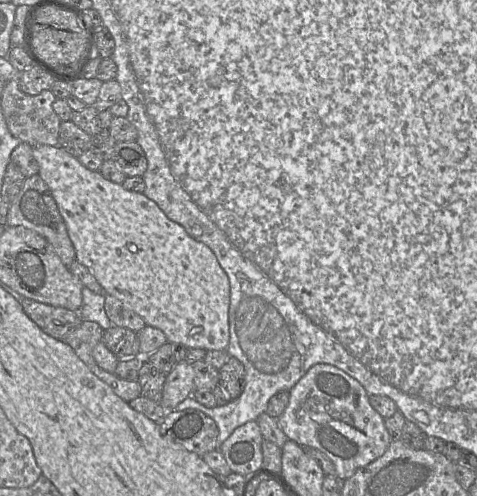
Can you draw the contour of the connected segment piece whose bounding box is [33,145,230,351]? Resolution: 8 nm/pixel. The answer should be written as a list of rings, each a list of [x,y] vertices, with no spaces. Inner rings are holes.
[[[35,146],[33,147],[33,156],[39,166],[38,175],[50,189],[58,210],[65,221],[68,235],[76,251],[76,260],[91,271],[98,283],[102,286],[104,293],[122,301],[126,307],[141,316],[146,322],[146,325],[162,330],[168,342],[172,344],[182,344],[187,348],[201,348],[206,351],[226,350],[230,340],[230,285],[226,272],[221,267],[212,250],[202,242],[191,237],[181,225],[169,219],[157,203],[148,198],[144,193],[127,190],[122,184],[116,184],[105,179],[99,171],[89,170],[83,166],[76,157],[59,146]]]

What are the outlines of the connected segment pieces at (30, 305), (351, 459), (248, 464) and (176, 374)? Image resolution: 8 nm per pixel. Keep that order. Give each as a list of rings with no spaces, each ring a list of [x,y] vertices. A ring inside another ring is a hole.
[[[23,298],[21,303],[27,316],[45,333],[58,340],[63,340],[83,322],[77,311],[54,307],[28,298]]]
[[[326,363],[313,365],[292,387],[289,403],[278,418],[278,424],[290,440],[323,452],[335,465],[340,480],[349,479],[356,471],[382,456],[391,443],[385,419],[371,406],[369,395],[361,384],[343,370]]]
[[[249,421],[234,430],[220,447],[232,472],[247,476],[263,468],[263,439],[257,421]]]
[[[189,361],[177,362],[167,373],[160,404],[173,410],[184,399],[193,395],[195,372]]]

